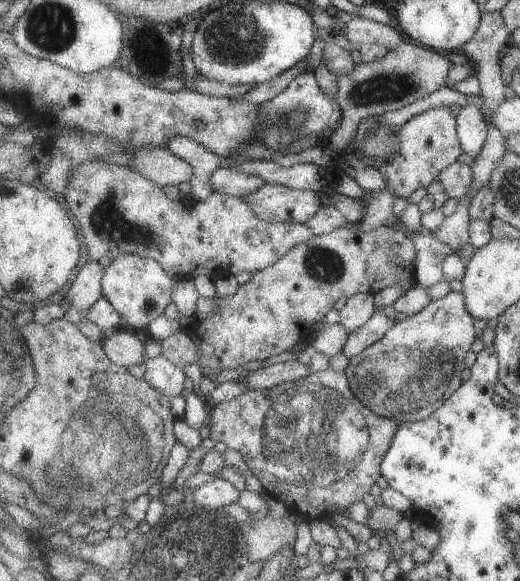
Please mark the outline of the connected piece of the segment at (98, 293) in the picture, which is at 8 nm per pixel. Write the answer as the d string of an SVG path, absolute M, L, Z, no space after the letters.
M90 260L77 275L67 305L74 305L87 314L105 296L103 281L106 272L107 267L96 260Z

